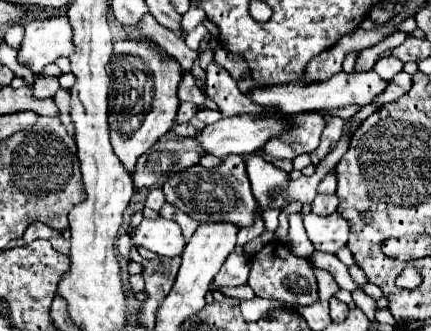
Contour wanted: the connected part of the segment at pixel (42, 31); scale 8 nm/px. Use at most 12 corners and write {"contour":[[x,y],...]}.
{"contour":[[69,17],[25,23],[19,61],[35,75],[69,57]]}

